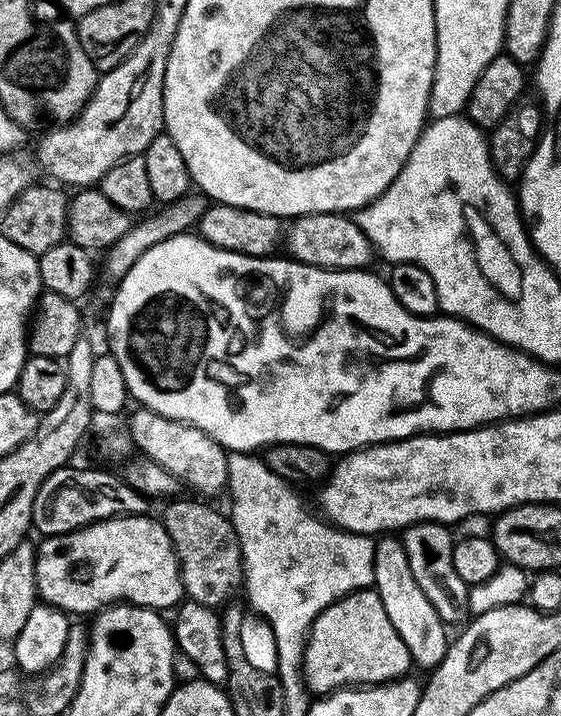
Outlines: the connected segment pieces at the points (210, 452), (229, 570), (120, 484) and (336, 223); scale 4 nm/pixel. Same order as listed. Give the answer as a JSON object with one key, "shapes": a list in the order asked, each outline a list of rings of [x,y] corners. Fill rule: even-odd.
{"shapes":[[[[137,407],[136,413],[128,420],[127,431],[137,449],[141,448],[143,455],[152,460],[162,470],[174,474],[181,485],[189,484],[193,493],[204,498],[223,493],[228,486],[228,452],[214,438],[210,438],[202,430],[182,423],[181,420],[171,420],[165,416],[154,414],[154,410]]],[[[181,498],[173,499],[171,502],[165,503],[168,504],[164,508],[164,516],[162,515],[162,523],[164,528],[168,532],[168,537],[170,538],[170,542],[174,546],[174,550],[176,551],[176,559],[180,562],[180,577],[182,578],[182,582],[184,583],[184,595],[189,600],[193,600],[194,602],[198,602],[199,604],[205,604],[208,608],[219,609],[221,605],[225,602],[231,601],[233,597],[236,596],[235,592],[238,593],[241,591],[243,582],[244,582],[244,566],[240,559],[240,543],[238,542],[238,538],[236,537],[236,531],[234,530],[234,526],[232,525],[231,519],[227,515],[224,516],[219,512],[216,508],[211,508],[211,503],[205,502],[200,498],[192,498],[196,500],[180,500]]],[[[72,467],[50,473],[34,498],[32,528],[40,531],[41,537],[61,536],[112,516],[143,516],[149,511],[149,497],[137,492],[123,475],[115,476],[100,468]]],[[[315,212],[295,217],[284,235],[284,250],[291,259],[315,268],[333,268],[335,272],[358,272],[374,260],[370,238],[356,225],[351,215],[342,212]]]]}

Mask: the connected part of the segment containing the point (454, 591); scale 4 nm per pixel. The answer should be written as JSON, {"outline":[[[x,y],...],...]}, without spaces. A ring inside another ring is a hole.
{"outline":[[[426,520],[423,524],[411,524],[403,529],[402,539],[406,558],[410,562],[410,574],[422,586],[422,594],[430,598],[430,606],[438,610],[438,618],[442,618],[445,625],[463,625],[469,619],[468,592],[470,585],[458,578],[458,570],[454,570],[454,554],[452,545],[454,536],[451,536],[449,529],[443,524],[437,524],[434,520]]]}

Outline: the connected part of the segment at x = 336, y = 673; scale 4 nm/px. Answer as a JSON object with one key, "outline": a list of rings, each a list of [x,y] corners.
{"outline":[[[375,590],[351,592],[334,601],[312,624],[304,641],[302,675],[304,687],[312,694],[327,694],[349,686],[386,684],[409,675],[414,665],[406,642],[398,638],[398,630],[382,606]]]}

